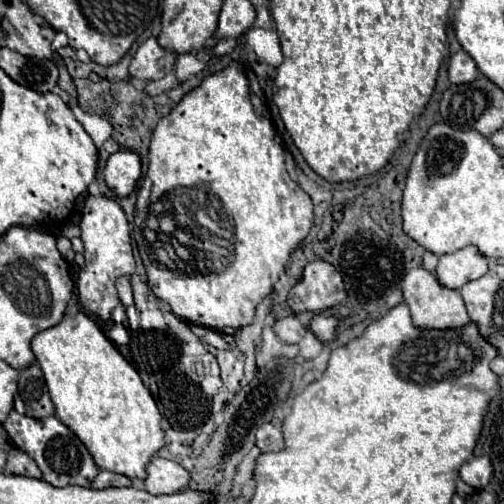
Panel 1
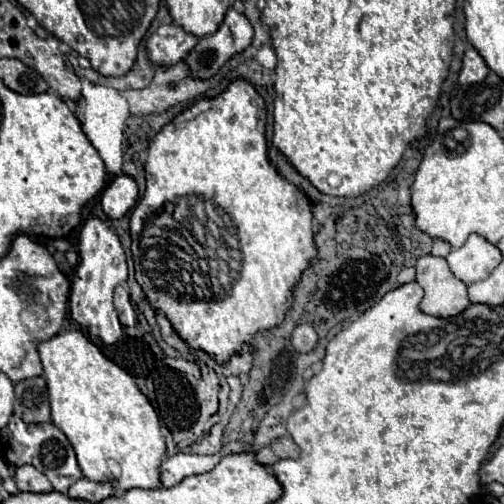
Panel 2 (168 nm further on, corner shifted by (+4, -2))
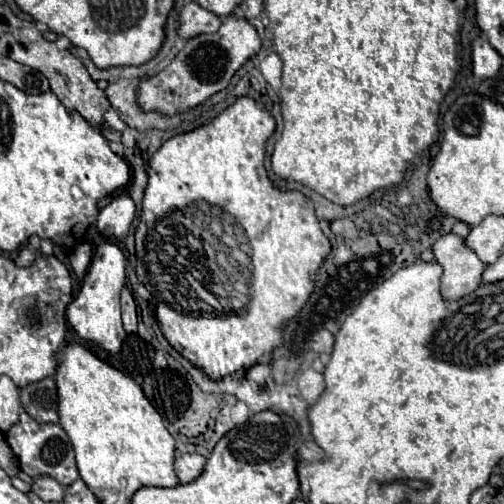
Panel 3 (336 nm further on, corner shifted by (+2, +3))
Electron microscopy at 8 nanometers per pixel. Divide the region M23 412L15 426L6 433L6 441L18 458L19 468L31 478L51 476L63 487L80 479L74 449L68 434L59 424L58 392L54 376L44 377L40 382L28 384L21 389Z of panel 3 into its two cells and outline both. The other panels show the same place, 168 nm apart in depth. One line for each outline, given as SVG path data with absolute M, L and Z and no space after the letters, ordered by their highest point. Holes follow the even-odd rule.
M54 376L44 377L40 382L28 384L21 389L23 412L33 420L44 423L59 423L58 392Z
M22 412L17 424L10 427L5 437L12 452L18 458L20 470L31 478L51 476L63 487L70 486L80 479L72 443L59 423L39 424L29 414Z

